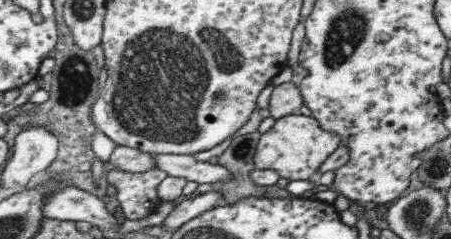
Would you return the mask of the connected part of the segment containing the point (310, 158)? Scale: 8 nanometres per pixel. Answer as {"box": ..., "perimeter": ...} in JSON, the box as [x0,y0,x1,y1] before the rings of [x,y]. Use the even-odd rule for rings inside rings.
{"box":[252,112,339,180],"perimeter":[[[299,112],[274,119],[274,124],[259,135],[252,161],[255,169],[274,170],[277,176],[287,180],[317,179],[319,165],[339,144],[334,132],[319,128],[317,121]]]}

